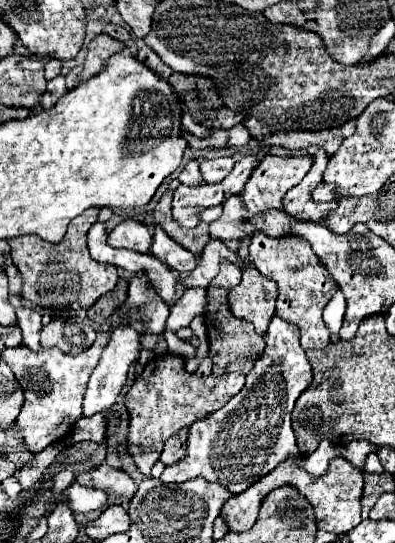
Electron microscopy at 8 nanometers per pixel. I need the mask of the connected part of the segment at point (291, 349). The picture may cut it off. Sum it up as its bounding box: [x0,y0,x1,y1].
[160,317,312,493]

